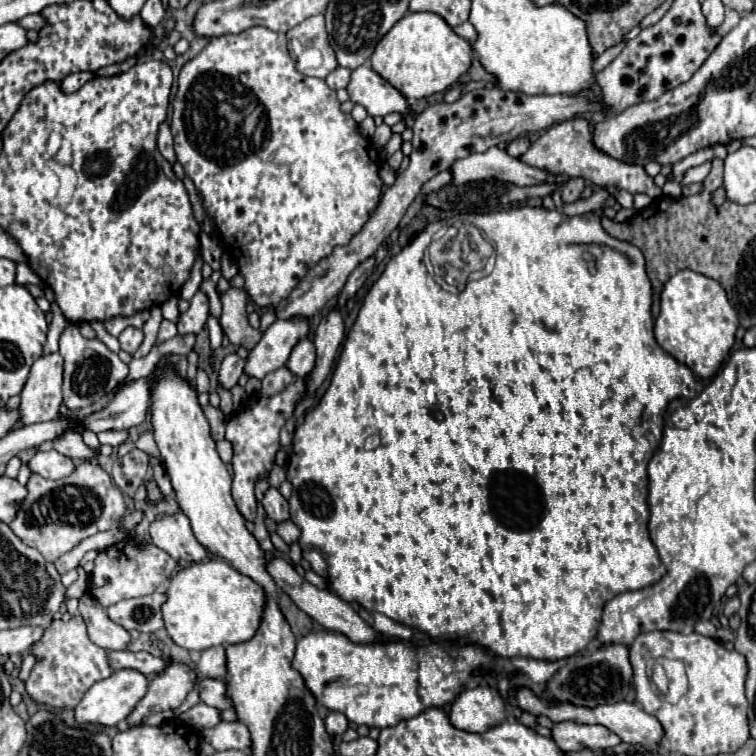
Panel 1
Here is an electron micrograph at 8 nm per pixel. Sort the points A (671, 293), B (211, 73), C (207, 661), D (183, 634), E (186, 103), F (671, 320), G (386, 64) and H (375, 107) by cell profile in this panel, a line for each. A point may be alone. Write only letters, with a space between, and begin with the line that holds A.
A F
B E
C
D
G
H

